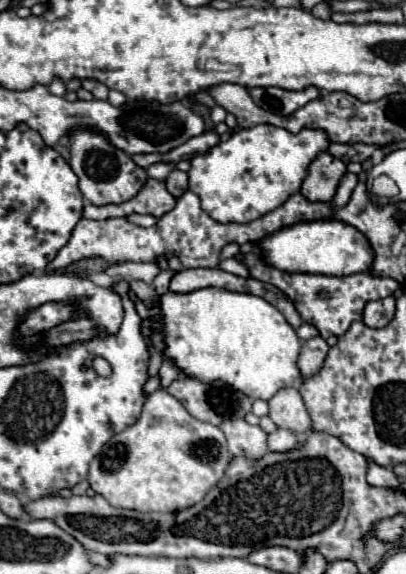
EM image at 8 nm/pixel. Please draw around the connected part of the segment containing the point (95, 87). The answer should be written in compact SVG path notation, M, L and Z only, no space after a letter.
M84 80L81 84L84 89L93 94L94 98L101 100L108 99L107 94L109 93L109 89L104 84L96 80Z

